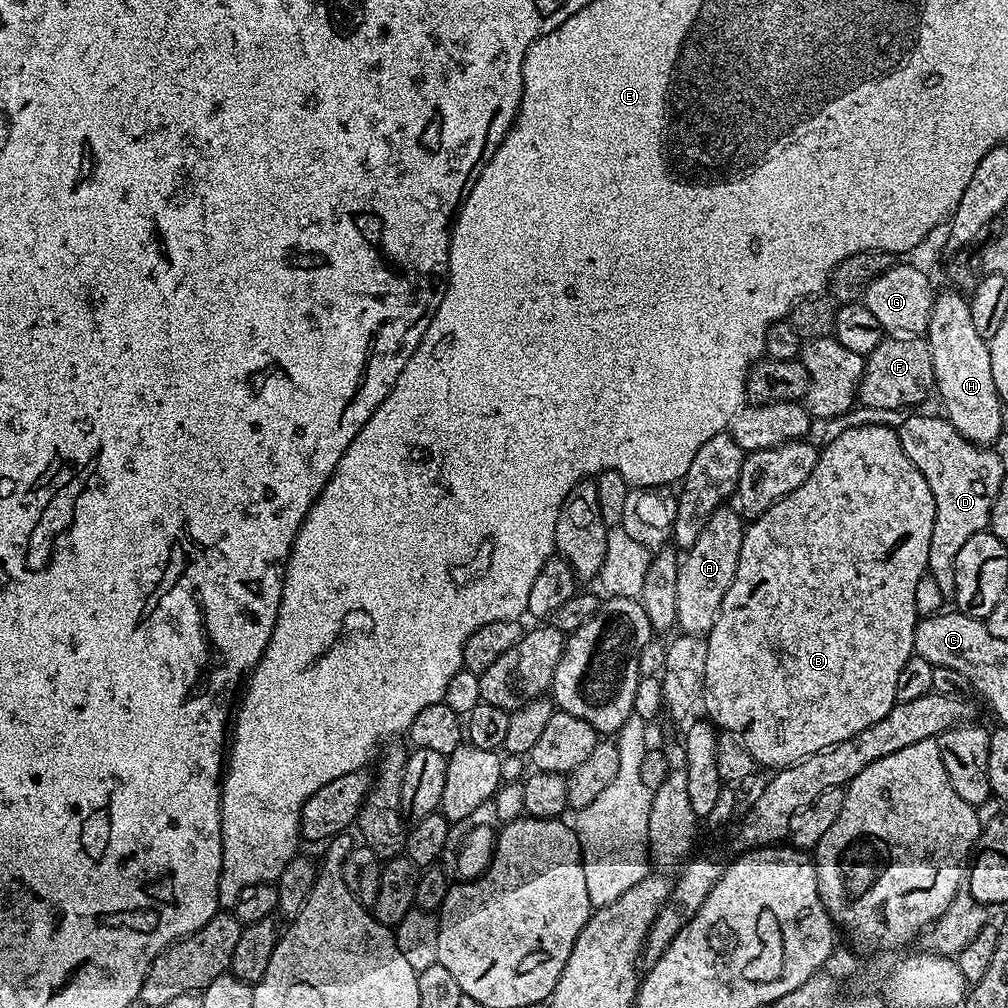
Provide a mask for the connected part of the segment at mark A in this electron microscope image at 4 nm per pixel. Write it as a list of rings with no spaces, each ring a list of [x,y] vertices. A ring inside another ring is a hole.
[[[731,506],[715,508],[698,534],[694,546],[683,553],[678,564],[678,594],[676,595],[676,624],[681,633],[703,637],[712,628],[730,582],[738,570],[738,554],[746,524]]]

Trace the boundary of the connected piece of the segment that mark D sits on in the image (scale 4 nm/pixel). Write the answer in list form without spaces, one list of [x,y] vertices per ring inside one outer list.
[[[943,415],[937,416],[908,416],[898,424],[902,450],[906,458],[926,478],[930,486],[930,494],[934,494],[934,530],[930,534],[930,558],[928,572],[938,582],[942,594],[948,598],[954,593],[954,558],[958,550],[962,550],[966,538],[985,531],[992,517],[992,499],[996,489],[1006,478],[1006,466],[1000,461],[999,452],[988,446],[972,444]]]

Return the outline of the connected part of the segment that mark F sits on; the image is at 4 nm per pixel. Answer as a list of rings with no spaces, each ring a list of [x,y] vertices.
[[[884,338],[864,361],[864,372],[860,375],[858,400],[868,408],[904,408],[907,404],[920,404],[933,391],[936,379],[930,362],[928,341],[924,338]]]

